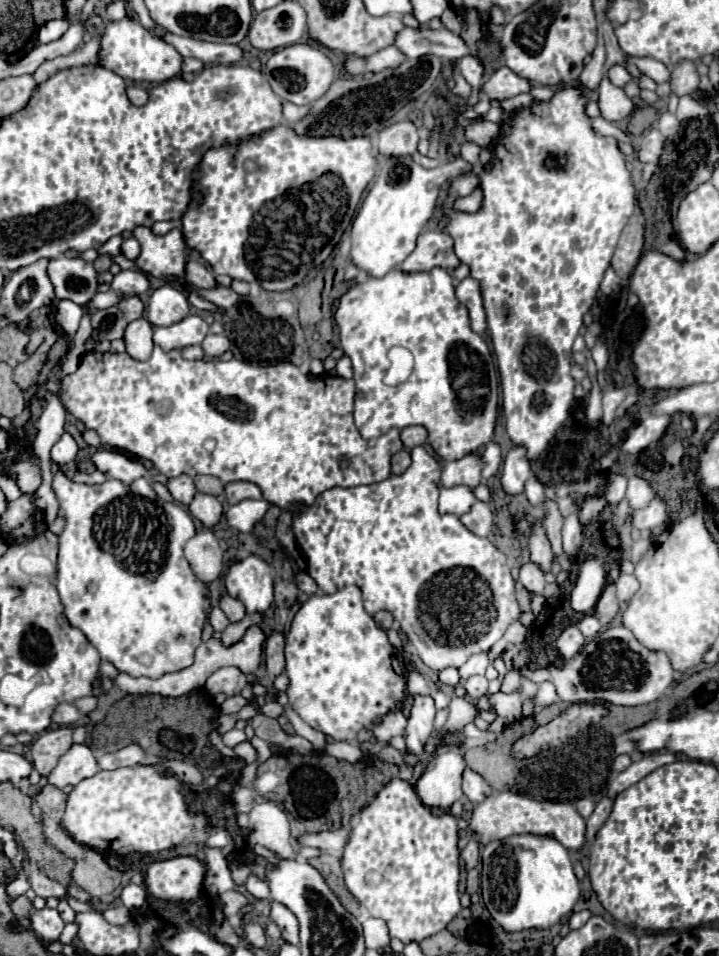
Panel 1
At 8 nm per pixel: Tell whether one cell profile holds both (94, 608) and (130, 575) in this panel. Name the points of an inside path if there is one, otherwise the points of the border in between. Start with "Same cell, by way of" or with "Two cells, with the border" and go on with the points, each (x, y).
Same cell, by way of (116, 597)

